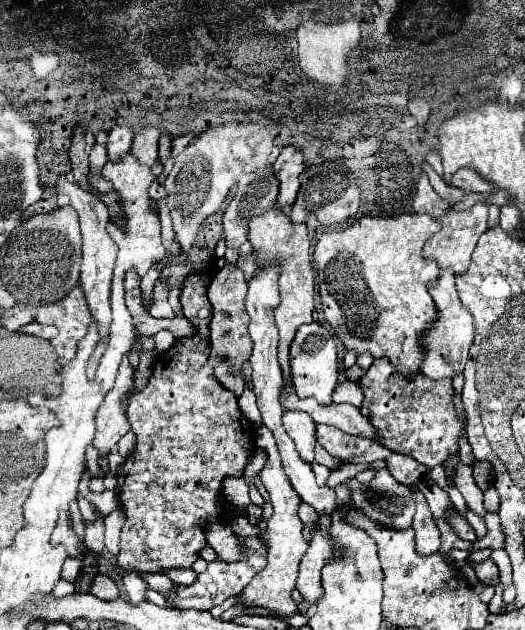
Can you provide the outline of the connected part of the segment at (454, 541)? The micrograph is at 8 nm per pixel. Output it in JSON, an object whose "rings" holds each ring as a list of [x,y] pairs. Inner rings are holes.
{"rings":[[[434,517],[434,521],[436,521],[438,529],[440,529],[440,537],[442,537],[442,551],[444,551],[444,553],[446,553],[446,551],[450,551],[450,549],[467,550],[471,548],[473,543],[460,539],[460,537],[456,535],[456,531],[454,531],[454,529],[444,521],[444,519]]]}

